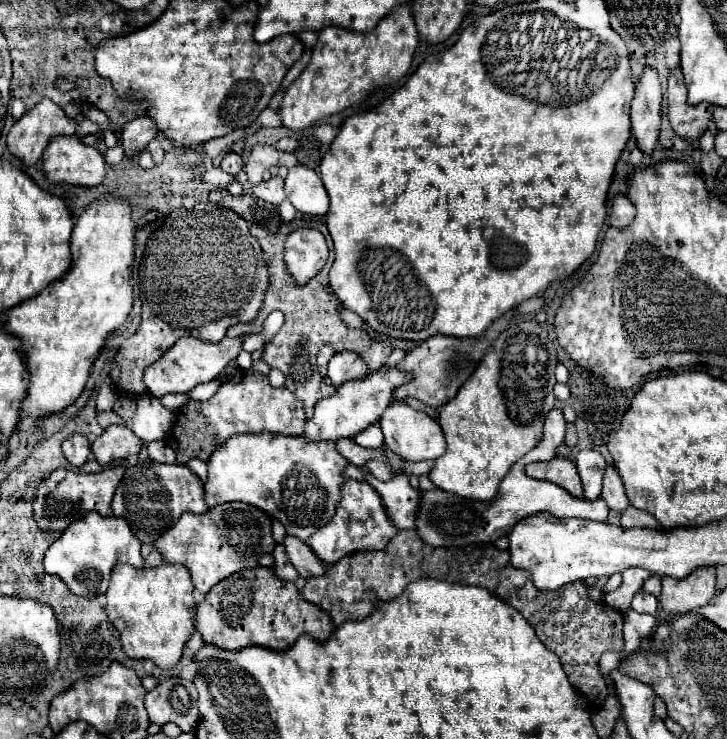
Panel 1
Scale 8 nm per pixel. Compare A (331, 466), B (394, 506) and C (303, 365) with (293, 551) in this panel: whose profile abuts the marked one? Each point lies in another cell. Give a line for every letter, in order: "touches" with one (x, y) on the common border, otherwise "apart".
A: touches (297, 537)
B: apart
C: apart

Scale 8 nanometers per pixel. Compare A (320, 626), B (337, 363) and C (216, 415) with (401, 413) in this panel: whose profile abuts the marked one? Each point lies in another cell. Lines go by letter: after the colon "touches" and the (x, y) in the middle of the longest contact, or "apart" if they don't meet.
A: apart
B: apart
C: apart

